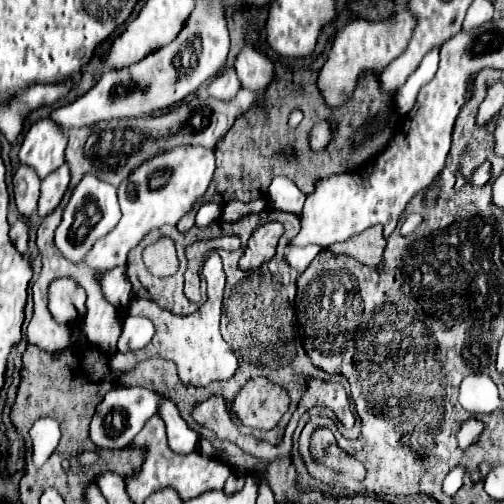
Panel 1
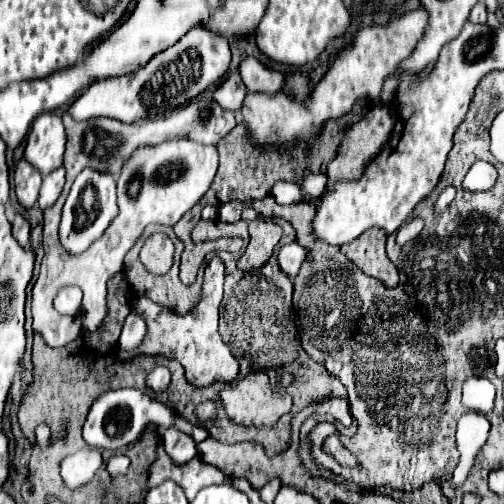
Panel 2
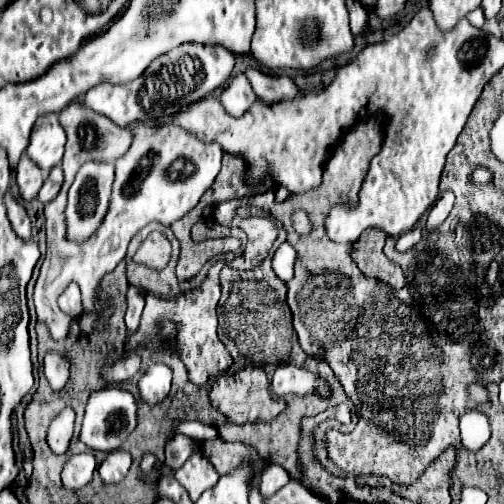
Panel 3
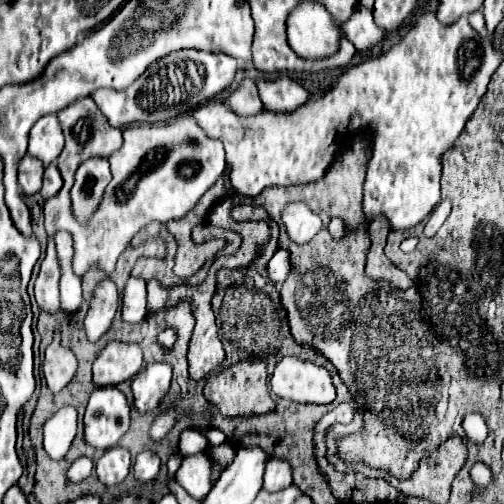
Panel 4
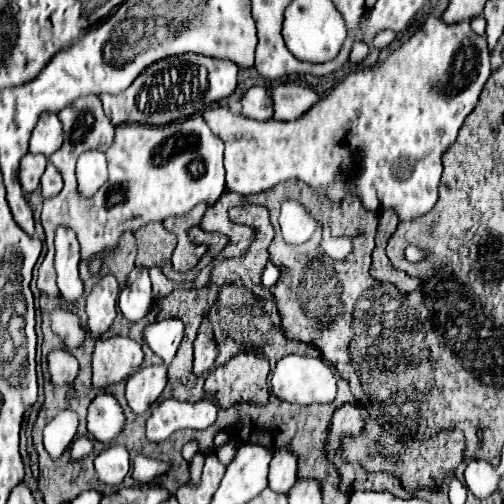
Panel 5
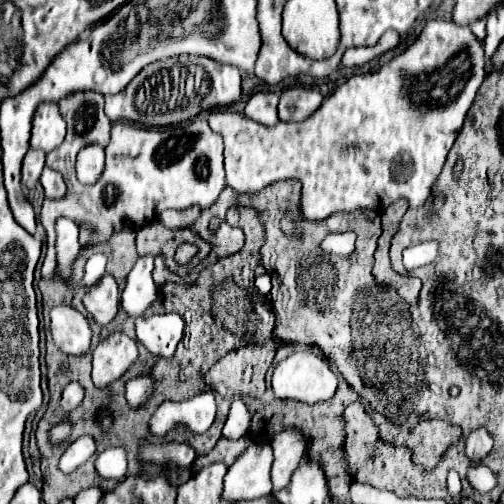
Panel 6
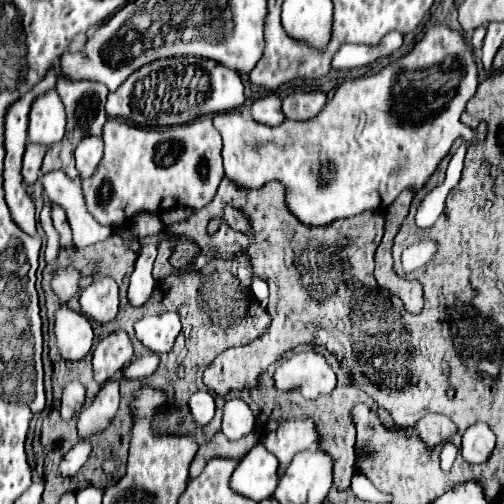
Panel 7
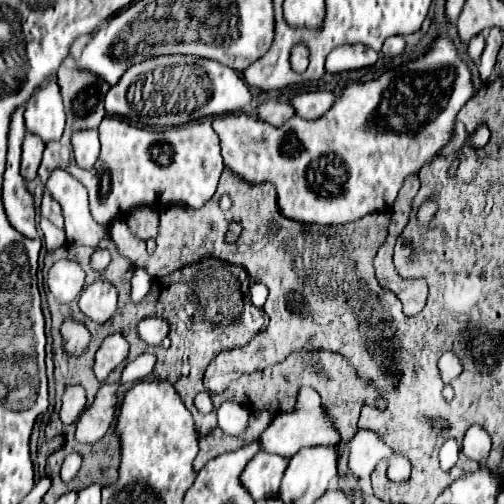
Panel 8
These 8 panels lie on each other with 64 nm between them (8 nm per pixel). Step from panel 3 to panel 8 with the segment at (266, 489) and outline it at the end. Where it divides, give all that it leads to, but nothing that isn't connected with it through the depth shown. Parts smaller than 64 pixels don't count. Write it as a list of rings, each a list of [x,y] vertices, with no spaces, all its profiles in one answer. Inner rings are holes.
[[[300,388],[298,394],[298,408],[292,414],[278,414],[272,424],[262,432],[260,436],[262,448],[266,452],[274,452],[280,454],[284,458],[292,458],[300,448],[304,446],[338,446],[340,436],[338,432],[332,428],[330,420],[326,418],[322,406],[318,406],[318,392],[314,388]]]

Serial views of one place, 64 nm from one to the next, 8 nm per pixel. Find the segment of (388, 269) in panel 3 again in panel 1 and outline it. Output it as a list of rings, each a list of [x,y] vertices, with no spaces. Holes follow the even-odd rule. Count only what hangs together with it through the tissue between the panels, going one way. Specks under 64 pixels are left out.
[[[372,226],[372,228],[348,238],[344,242],[344,254],[356,258],[358,262],[362,262],[366,266],[380,268],[384,246],[386,246],[386,240],[382,236],[382,228]]]

